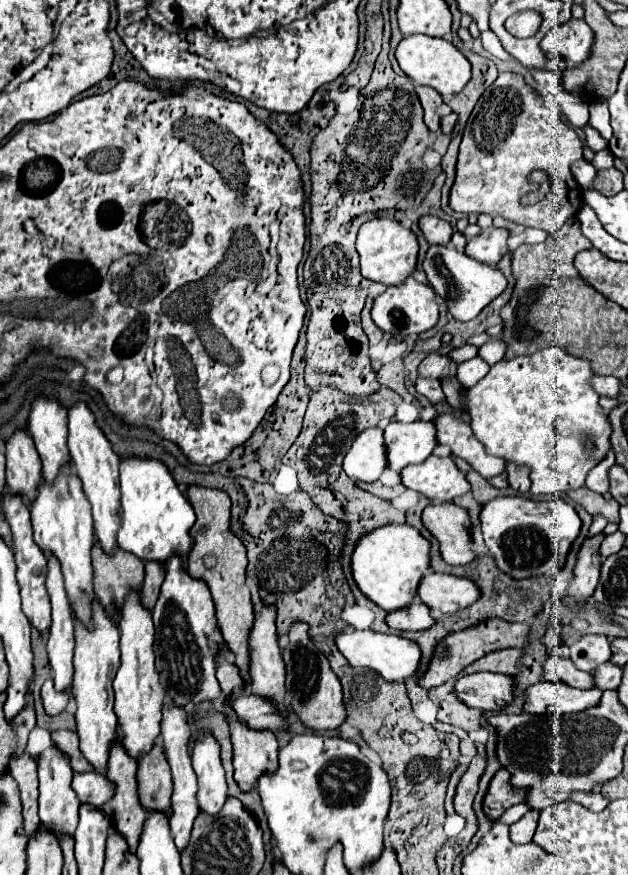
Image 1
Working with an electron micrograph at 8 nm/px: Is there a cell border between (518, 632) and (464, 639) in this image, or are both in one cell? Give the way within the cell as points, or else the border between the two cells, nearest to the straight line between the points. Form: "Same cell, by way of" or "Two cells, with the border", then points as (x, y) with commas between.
Same cell, by way of (491, 634)

